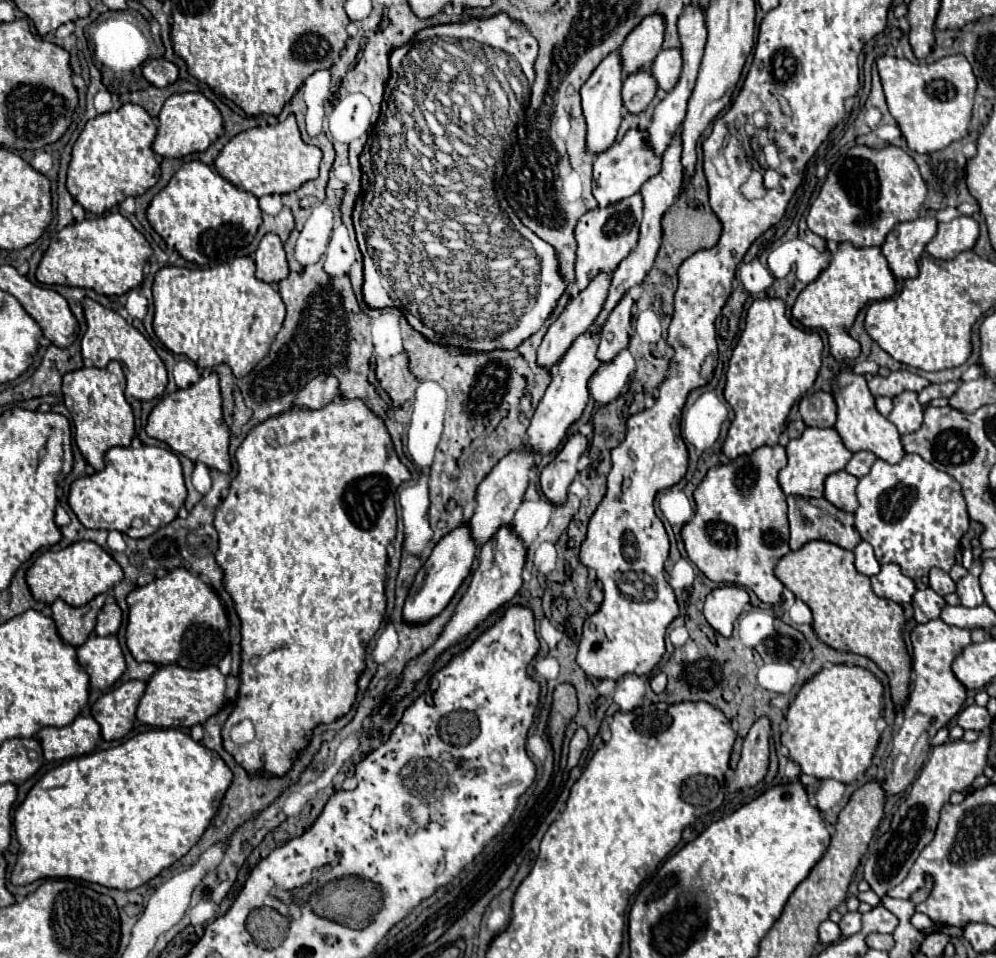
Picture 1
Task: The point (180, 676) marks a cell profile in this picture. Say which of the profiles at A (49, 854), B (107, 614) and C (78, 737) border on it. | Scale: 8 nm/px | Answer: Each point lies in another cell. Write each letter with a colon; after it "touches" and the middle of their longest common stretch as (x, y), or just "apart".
A: touches (171, 728)
B: apart
C: apart

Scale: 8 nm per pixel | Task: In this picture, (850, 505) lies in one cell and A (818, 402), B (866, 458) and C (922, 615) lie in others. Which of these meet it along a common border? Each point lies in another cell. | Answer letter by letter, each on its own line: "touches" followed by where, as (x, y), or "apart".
A: apart
B: touches (850, 474)
C: apart

